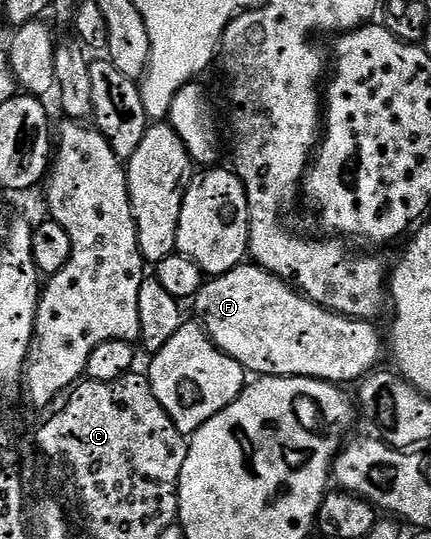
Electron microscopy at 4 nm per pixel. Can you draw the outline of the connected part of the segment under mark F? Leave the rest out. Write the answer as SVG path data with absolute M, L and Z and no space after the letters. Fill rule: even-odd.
M242 263L231 271L210 276L196 297L192 298L191 305L207 336L253 375L310 377L345 387L348 381L360 382L361 378L374 372L380 366L377 364L381 361L381 352L387 349L383 333L373 326L376 324L372 320L332 313L322 305L316 305L290 282L252 263Z

